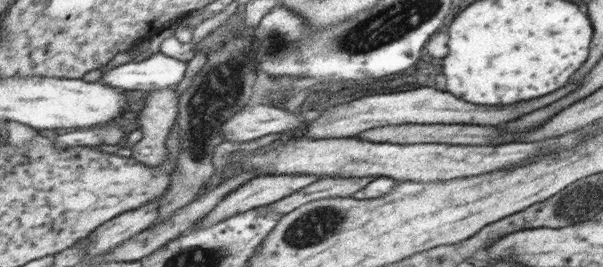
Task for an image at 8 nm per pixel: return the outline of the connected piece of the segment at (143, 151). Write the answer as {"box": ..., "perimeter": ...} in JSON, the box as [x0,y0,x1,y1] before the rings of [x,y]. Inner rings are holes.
{"box":[132,87,180,167],"perimeter":[[[176,87],[149,92],[142,110],[137,112],[142,139],[133,145],[132,156],[145,165],[159,167],[168,156],[169,134],[179,117],[180,96]]]}

